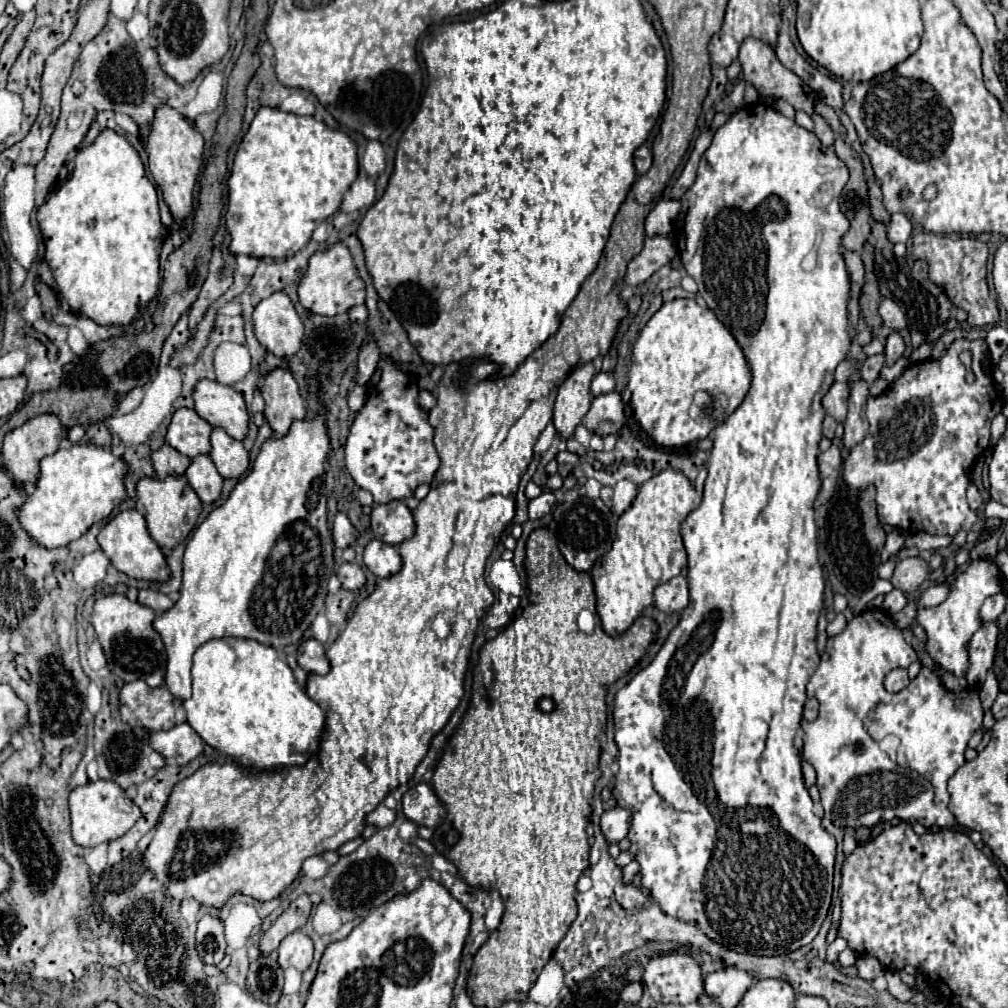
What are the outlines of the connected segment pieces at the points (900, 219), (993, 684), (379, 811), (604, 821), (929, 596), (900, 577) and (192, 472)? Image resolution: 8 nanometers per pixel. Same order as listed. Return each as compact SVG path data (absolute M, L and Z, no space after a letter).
M894 213L890 223L886 225L886 235L892 243L906 243L912 233L910 219L904 213Z
M990 671L988 677L986 677L986 681L984 681L984 685L980 687L982 707L984 707L984 709L990 709L992 703L994 703L994 699L996 699L996 695L998 695L998 679L996 679L994 671Z
M380 803L372 813L368 813L366 825L374 825L374 827L382 829L386 825L392 825L394 819L396 819L396 811L394 809L388 809L384 803Z
M614 807L610 811L604 811L602 819L600 819L600 829L604 839L608 841L608 845L620 843L628 829L630 829L630 821L632 821L632 813L628 809L622 807Z
M956 575L948 577L948 581L944 585L934 585L934 587L928 587L928 589L920 591L918 607L936 607L936 605L940 605L948 597L948 589L950 589L950 583L954 581L954 577Z
M908 557L896 561L892 585L904 593L910 593L916 591L926 577L928 577L928 563L922 557Z
M208 455L192 457L192 463L184 475L202 503L214 503L220 497L222 477Z

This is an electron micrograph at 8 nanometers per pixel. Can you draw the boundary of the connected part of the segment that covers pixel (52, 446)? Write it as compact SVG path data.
M36 415L36 419L28 419L28 423L8 431L8 435L4 437L4 445L2 445L4 467L12 473L12 479L18 485L26 481L34 483L40 473L40 467L38 467L40 459L46 455L52 455L64 437L66 437L66 429L60 425L56 415Z

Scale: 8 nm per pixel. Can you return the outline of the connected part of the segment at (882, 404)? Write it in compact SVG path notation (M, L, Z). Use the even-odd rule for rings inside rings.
M984 341L952 343L940 359L926 359L916 365L910 363L910 367L890 385L886 393L868 399L866 417L870 421L870 431L846 457L844 481L856 491L866 489L868 485L876 487L880 523L898 527L904 535L914 535L916 531L930 535L954 535L956 531L968 531L974 525L976 513L966 503L966 489L970 485L968 471L988 447L990 421L1002 411L1004 403L1000 391L992 385L990 373L982 367L984 349ZM964 349L972 353L974 383L964 381L964 367L958 359Z

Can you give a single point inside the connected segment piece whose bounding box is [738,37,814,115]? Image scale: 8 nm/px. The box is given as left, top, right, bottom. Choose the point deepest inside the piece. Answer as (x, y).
(760, 66)

